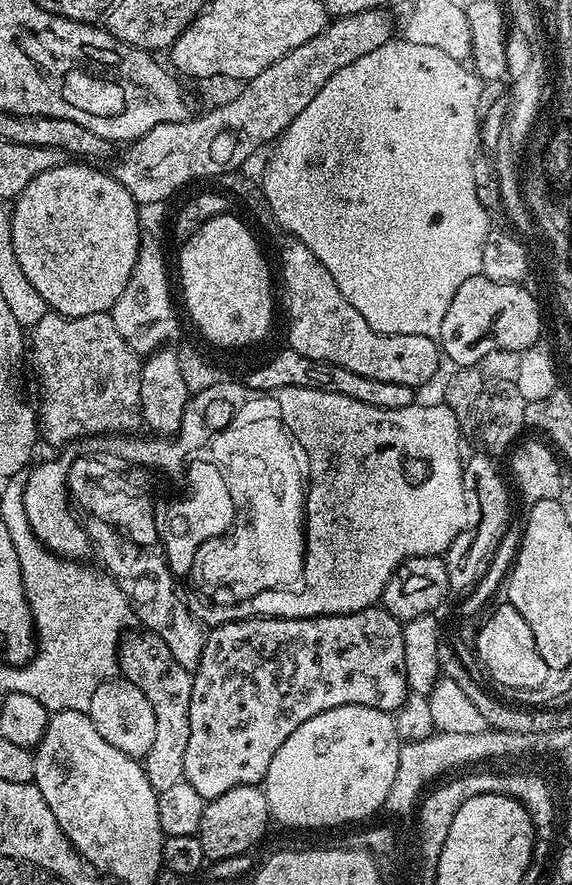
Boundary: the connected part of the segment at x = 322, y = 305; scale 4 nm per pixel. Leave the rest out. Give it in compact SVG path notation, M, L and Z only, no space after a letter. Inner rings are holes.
M288 238L280 248L280 276L284 279L284 288L288 291L288 340L287 347L293 348L298 354L306 354L306 358L314 358L322 362L330 362L334 366L342 366L346 370L354 370L354 374L362 374L366 378L374 378L382 382L402 382L413 388L419 389L419 384L428 384L436 376L440 368L442 353L439 343L431 336L418 334L394 334L387 336L376 332L346 302L342 290L338 290L338 282L330 278L330 270L314 258L314 254L301 240Z

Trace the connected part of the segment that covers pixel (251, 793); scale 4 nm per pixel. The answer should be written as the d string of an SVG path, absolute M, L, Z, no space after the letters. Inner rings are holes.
M247 784L226 790L226 794L207 801L204 806L198 835L205 857L209 861L232 860L235 856L250 851L263 838L268 824L270 825L270 813L263 787Z

